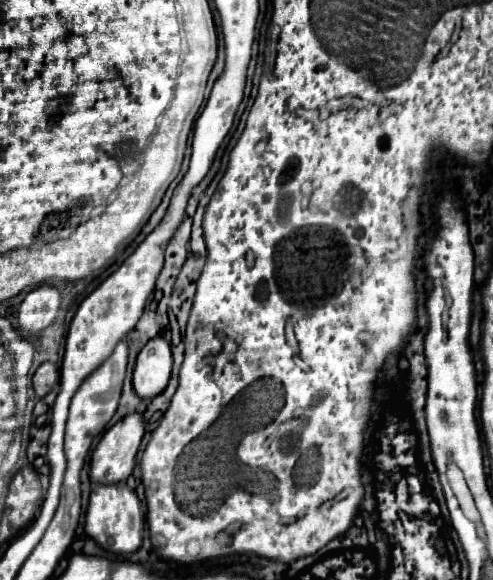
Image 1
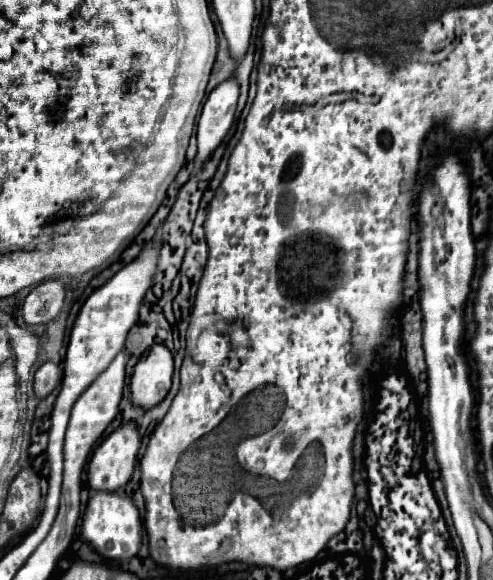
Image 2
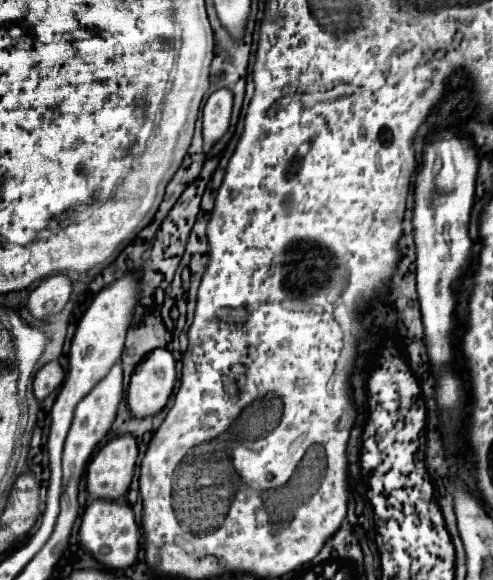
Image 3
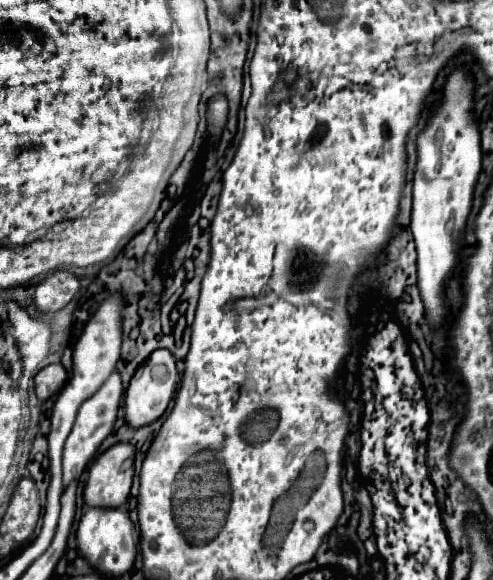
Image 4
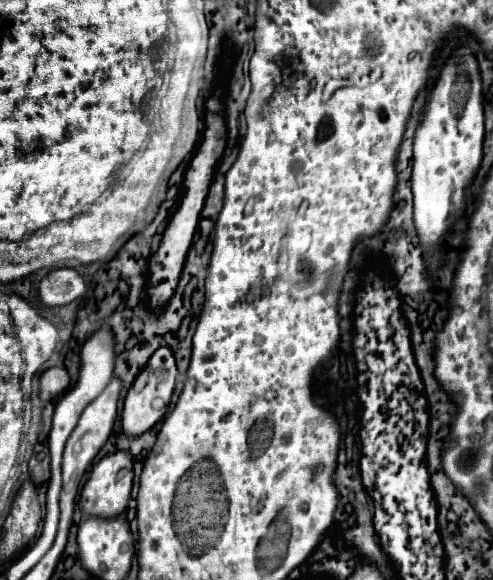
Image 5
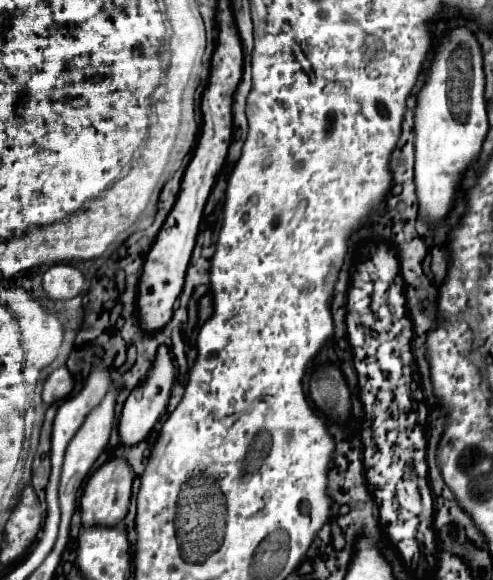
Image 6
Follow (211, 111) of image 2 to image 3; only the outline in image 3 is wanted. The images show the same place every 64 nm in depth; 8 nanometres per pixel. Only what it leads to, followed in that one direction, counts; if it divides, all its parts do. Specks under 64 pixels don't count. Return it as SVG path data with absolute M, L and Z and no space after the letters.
M220 88L210 94L202 110L202 140L204 150L208 152L228 130L232 114L234 94L228 88Z

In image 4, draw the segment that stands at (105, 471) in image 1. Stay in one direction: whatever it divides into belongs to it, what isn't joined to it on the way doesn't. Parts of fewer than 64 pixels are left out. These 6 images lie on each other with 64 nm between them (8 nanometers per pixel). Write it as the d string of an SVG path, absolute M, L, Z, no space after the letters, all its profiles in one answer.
M118 442L92 462L84 488L88 506L118 508L128 500L134 476L134 454L132 444Z

